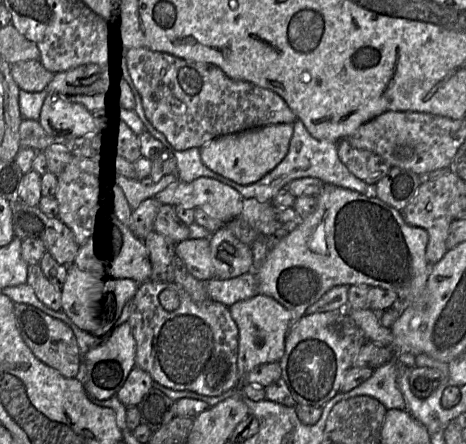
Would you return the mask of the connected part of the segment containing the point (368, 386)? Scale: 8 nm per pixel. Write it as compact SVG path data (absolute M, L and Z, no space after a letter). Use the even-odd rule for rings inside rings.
M412 353L398 355L398 360L394 356L388 363L374 369L373 375L368 380L346 392L345 399L367 395L377 399L387 410L406 410L406 403L397 383L398 367L404 365L413 368L416 356Z

